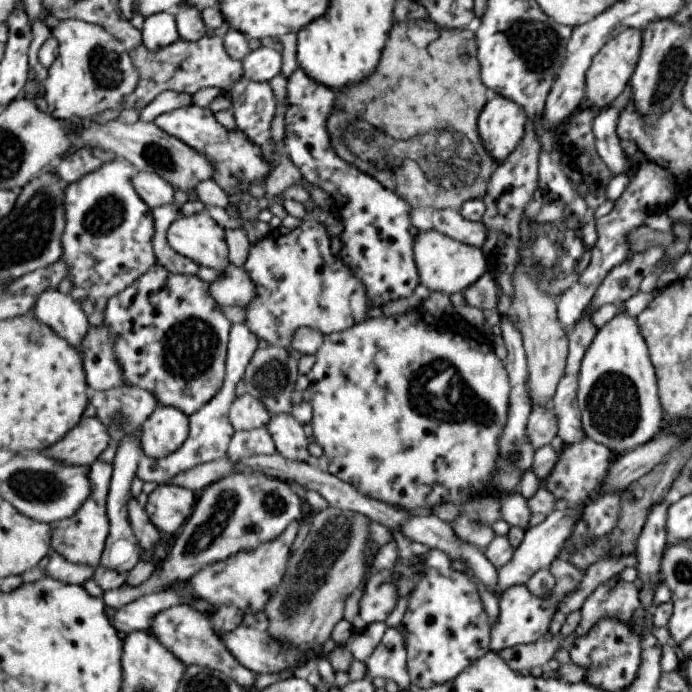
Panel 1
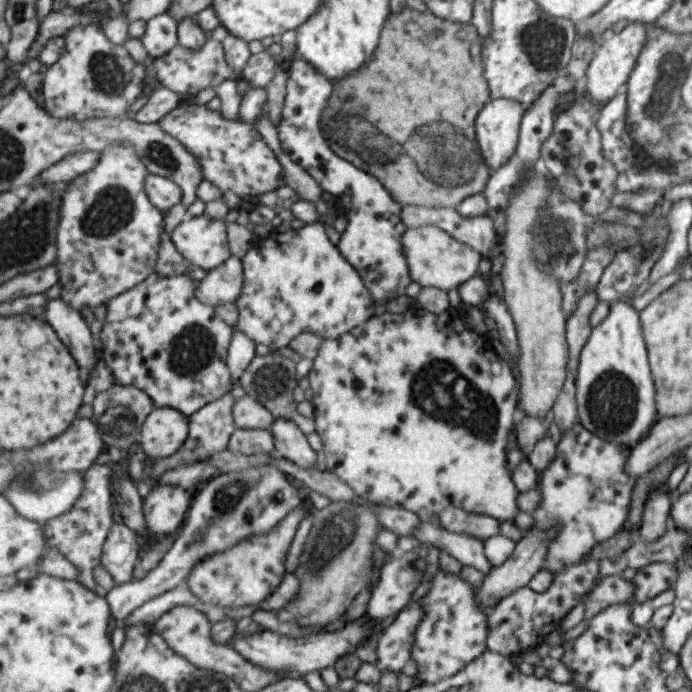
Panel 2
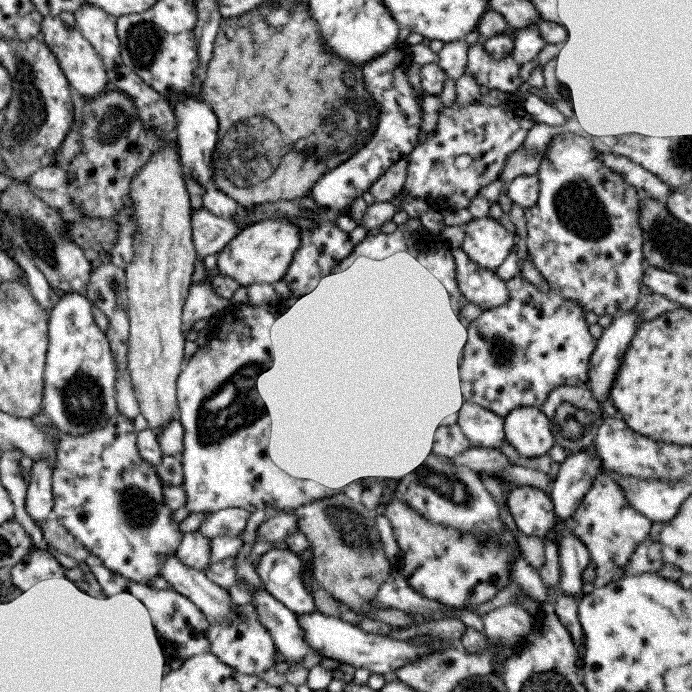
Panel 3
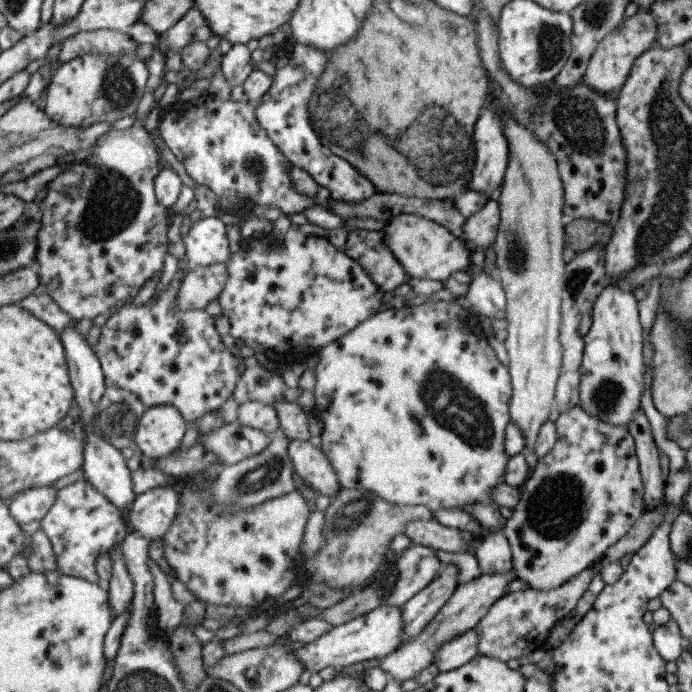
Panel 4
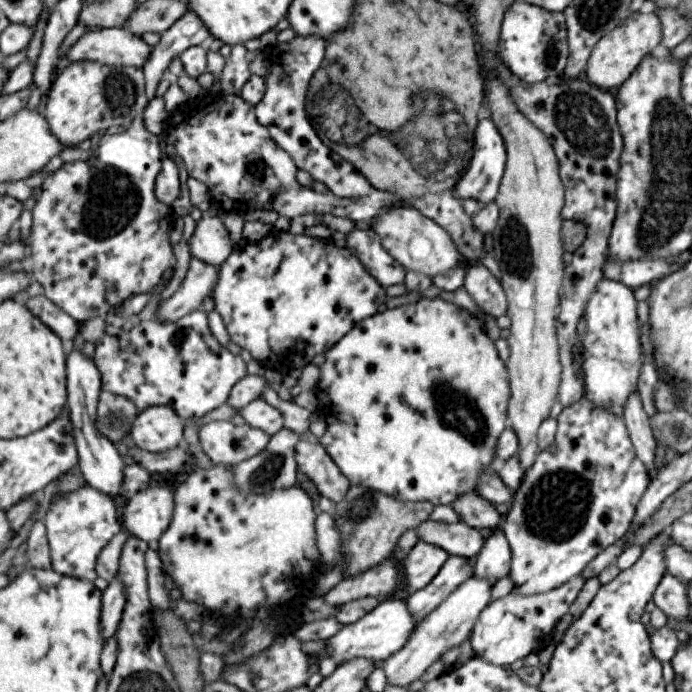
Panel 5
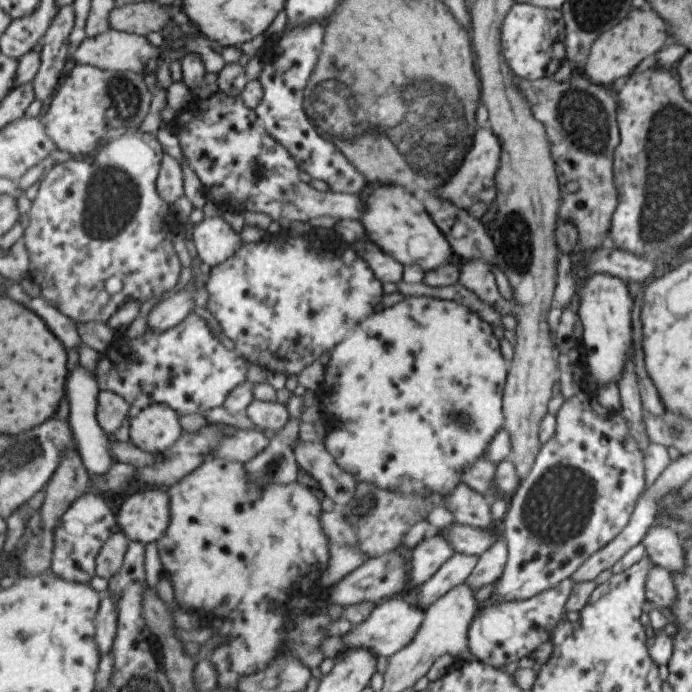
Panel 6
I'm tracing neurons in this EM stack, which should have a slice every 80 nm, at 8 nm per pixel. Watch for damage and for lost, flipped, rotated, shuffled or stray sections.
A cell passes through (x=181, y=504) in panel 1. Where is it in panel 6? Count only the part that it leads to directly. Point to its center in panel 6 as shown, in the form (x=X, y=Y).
(x=145, y=515)

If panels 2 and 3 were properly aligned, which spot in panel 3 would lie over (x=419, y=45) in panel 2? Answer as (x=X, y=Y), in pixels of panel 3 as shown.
(x=272, y=45)

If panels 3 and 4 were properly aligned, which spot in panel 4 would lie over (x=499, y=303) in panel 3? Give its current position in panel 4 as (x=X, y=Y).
(x=192, y=303)

